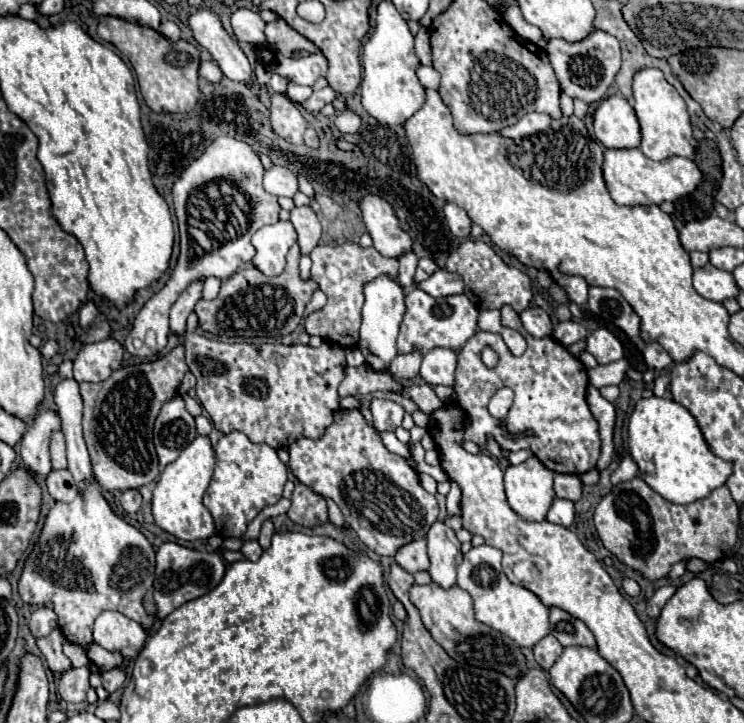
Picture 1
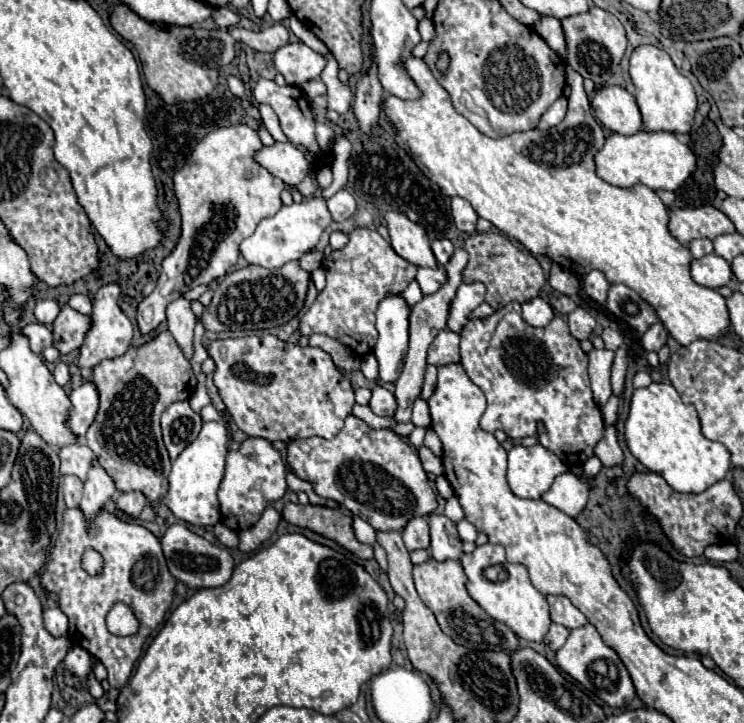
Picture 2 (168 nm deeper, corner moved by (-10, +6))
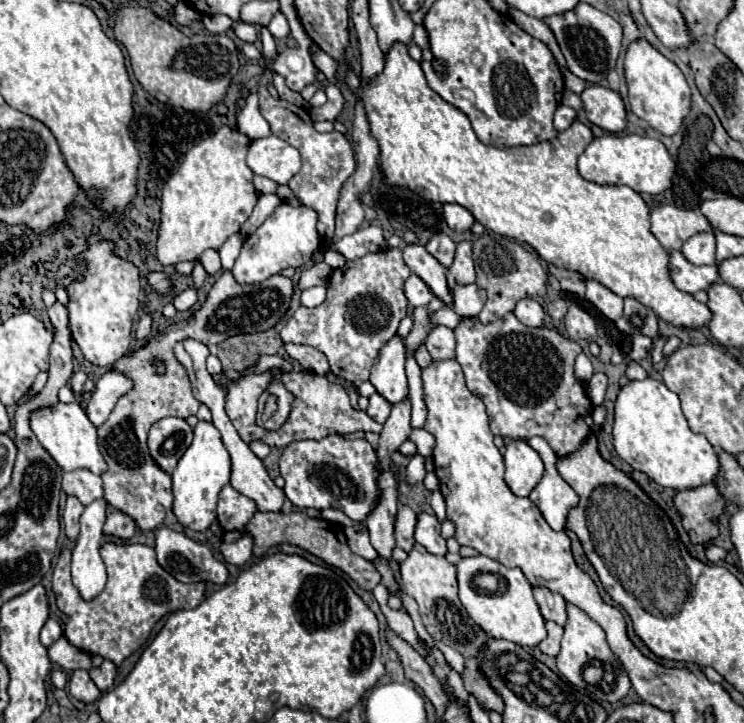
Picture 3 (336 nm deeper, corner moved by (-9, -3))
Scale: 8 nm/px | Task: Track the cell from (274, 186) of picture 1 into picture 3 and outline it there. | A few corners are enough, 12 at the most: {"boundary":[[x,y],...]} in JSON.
{"boundary":[[269,135],[251,141],[247,165],[279,185],[301,169],[301,155]]}

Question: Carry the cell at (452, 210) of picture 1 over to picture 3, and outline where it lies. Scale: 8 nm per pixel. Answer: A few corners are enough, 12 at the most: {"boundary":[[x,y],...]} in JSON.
{"boundary":[[443,205],[447,225],[459,233],[475,223],[465,207]]}

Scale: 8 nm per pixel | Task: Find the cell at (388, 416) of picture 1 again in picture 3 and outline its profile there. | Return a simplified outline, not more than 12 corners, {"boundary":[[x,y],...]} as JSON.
{"boundary":[[379,393],[369,397],[367,415],[385,423],[391,403]]}

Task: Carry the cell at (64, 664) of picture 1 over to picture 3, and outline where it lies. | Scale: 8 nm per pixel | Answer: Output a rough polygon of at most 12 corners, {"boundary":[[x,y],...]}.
{"boundary":[[73,671],[69,693],[83,703],[101,695],[89,673]]}

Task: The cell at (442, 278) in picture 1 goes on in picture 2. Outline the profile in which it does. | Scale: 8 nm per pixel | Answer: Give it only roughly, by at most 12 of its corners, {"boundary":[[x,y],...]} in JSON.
{"boundary":[[444,266],[418,268],[424,294],[434,294],[448,280]]}

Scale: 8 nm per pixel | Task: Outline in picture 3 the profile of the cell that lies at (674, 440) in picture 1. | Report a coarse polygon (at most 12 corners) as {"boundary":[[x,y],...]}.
{"boundary":[[653,377],[617,393],[613,447],[677,491],[711,483],[717,451]]}

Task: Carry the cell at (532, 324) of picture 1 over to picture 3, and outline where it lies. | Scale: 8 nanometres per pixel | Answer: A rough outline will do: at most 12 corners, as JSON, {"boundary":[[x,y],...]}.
{"boundary":[[531,297],[519,299],[515,317],[527,327],[541,327],[545,311]]}

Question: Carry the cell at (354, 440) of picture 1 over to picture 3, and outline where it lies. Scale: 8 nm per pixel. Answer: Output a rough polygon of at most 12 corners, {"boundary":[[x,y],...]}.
{"boundary":[[365,439],[295,441],[279,459],[299,509],[365,521],[379,497]]}

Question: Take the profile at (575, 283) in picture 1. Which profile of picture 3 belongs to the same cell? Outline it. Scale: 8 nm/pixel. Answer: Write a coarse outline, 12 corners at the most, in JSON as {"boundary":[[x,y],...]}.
{"boundary":[[587,281],[587,301],[607,319],[623,317],[623,297]]}

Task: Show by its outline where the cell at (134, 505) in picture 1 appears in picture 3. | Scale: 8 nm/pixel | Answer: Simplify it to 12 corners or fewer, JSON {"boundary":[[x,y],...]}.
{"boundary":[[121,511],[107,517],[105,535],[131,539],[135,521]]}

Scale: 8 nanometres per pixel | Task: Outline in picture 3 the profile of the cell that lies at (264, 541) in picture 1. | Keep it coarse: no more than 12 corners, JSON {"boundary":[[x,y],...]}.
{"boundary":[[253,539],[221,545],[225,561],[245,565],[253,557]]}

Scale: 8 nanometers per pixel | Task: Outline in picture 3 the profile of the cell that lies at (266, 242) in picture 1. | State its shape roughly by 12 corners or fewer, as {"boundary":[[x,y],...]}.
{"boundary":[[281,203],[245,239],[239,285],[303,267],[319,249],[317,213]]}

